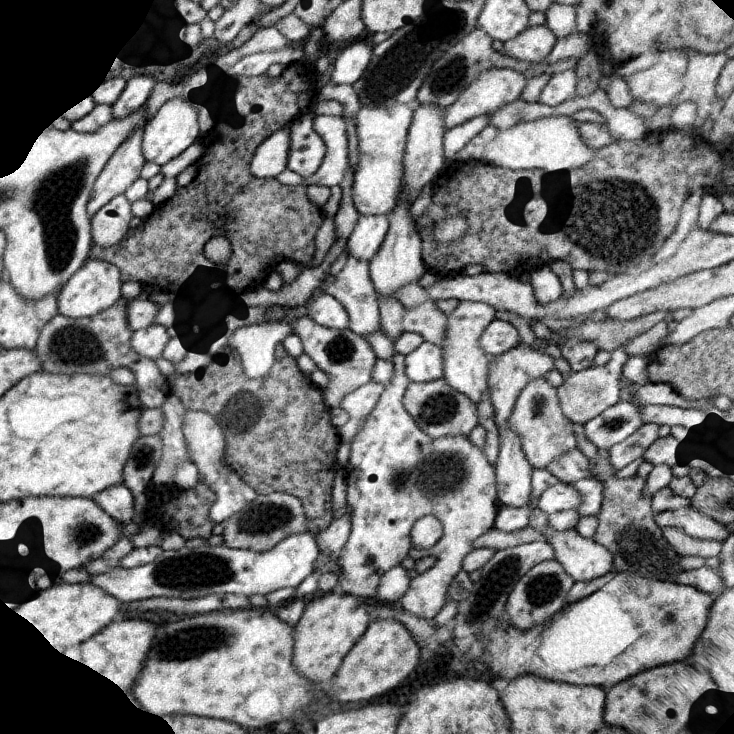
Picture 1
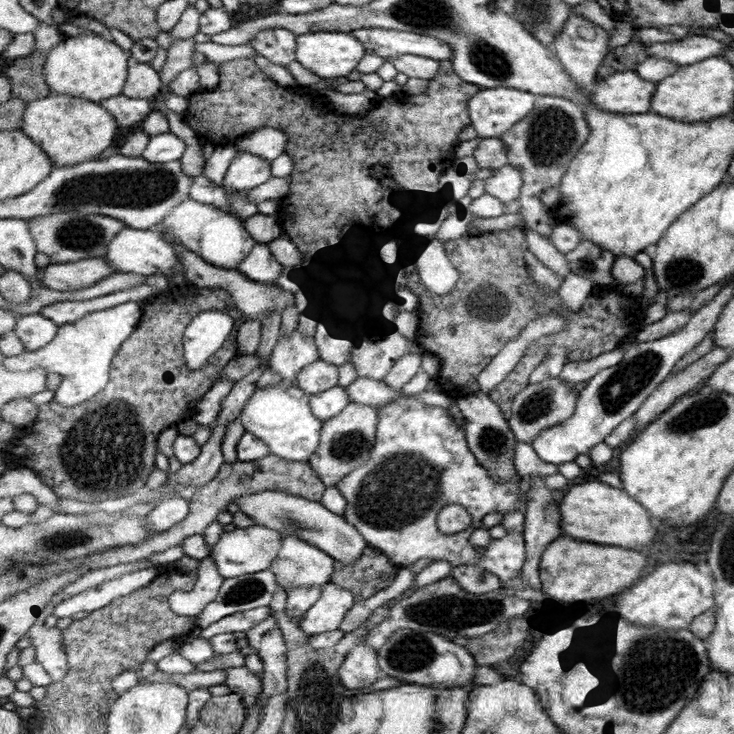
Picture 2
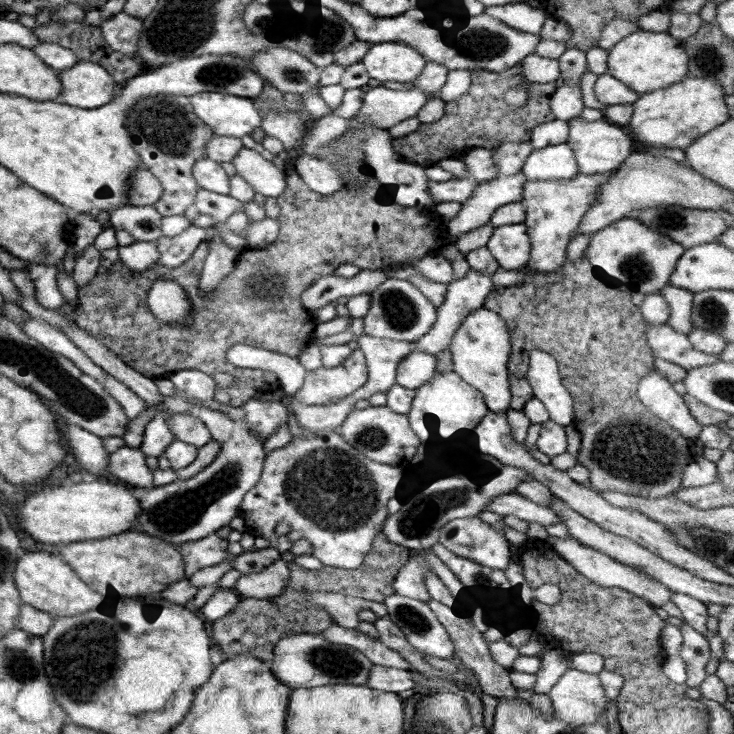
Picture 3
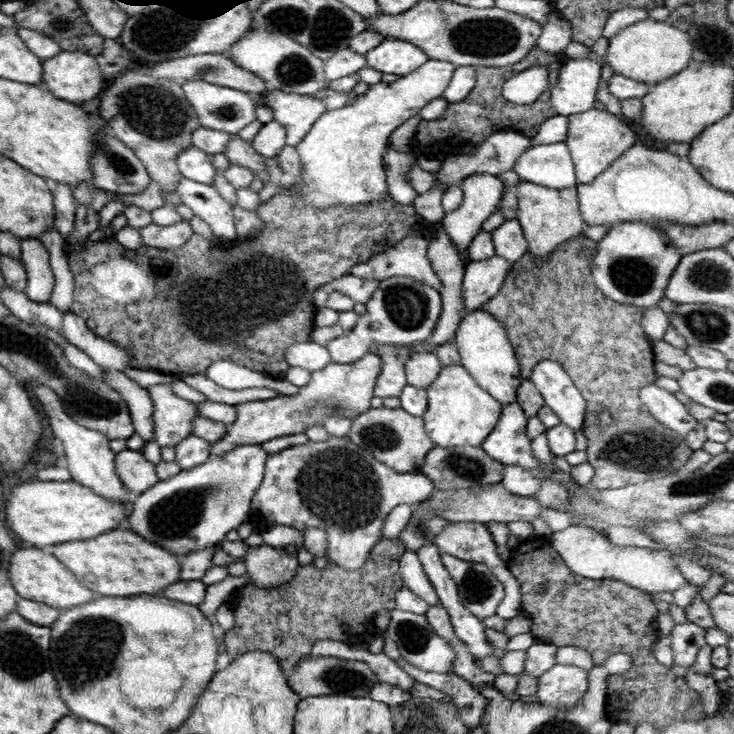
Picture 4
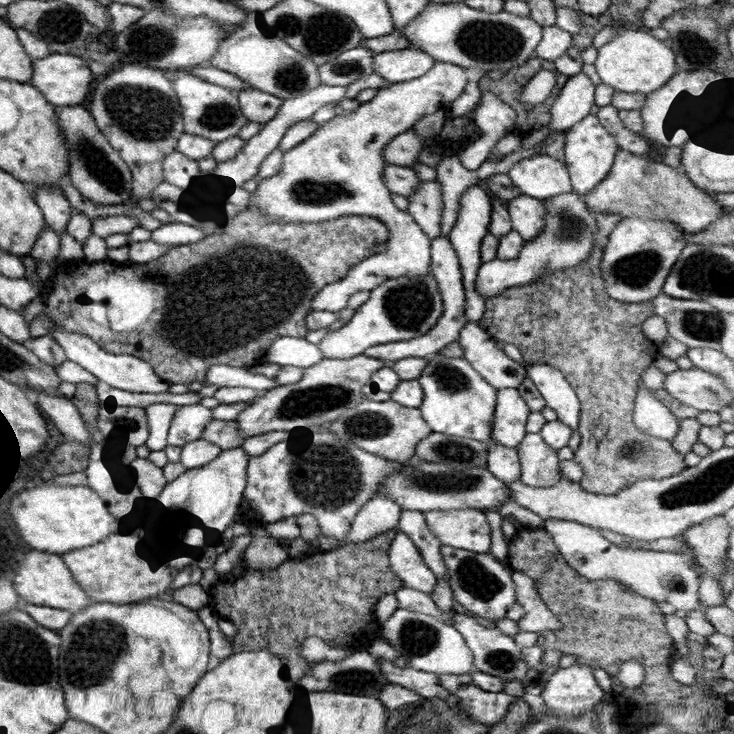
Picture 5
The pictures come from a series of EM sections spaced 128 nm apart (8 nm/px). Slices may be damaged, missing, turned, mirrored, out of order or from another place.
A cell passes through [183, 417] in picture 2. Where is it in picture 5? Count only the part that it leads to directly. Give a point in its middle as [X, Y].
[563, 319]

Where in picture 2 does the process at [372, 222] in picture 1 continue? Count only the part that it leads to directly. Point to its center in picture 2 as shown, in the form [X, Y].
[261, 266]

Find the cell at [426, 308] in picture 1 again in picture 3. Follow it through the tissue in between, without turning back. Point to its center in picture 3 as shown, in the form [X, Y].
[462, 296]

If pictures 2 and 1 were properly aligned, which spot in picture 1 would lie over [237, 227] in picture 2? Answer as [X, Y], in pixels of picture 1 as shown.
[357, 183]

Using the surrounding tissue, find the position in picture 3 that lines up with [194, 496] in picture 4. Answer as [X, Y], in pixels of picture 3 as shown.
[190, 498]

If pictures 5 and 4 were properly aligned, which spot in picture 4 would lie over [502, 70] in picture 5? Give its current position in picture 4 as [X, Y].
[498, 61]

